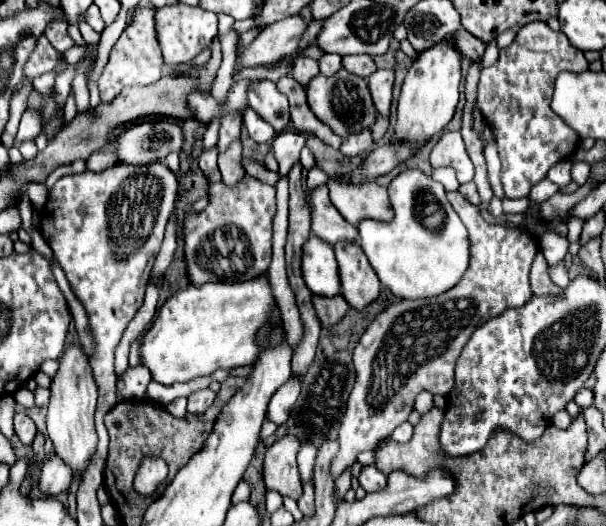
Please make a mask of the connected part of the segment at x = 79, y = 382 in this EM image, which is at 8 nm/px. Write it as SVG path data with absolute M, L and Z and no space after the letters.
M70 344L68 348L64 348L62 356L58 358L58 372L52 376L46 424L56 454L62 460L66 460L66 464L74 470L74 474L84 474L88 460L98 444L96 430L94 430L96 398L98 398L98 386L92 376L90 356L84 354L80 346Z

